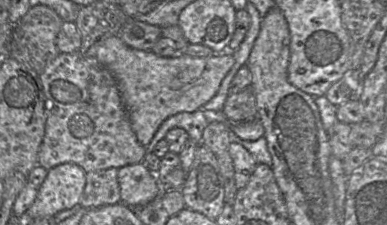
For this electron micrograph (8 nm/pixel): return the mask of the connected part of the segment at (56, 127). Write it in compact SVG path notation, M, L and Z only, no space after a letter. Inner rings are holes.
M80 52L60 53L42 71L40 80L45 95L46 124L38 152L38 166L50 170L59 164L74 163L87 174L144 161L146 147L138 142L132 130L117 82L112 73L95 57L84 57Z

